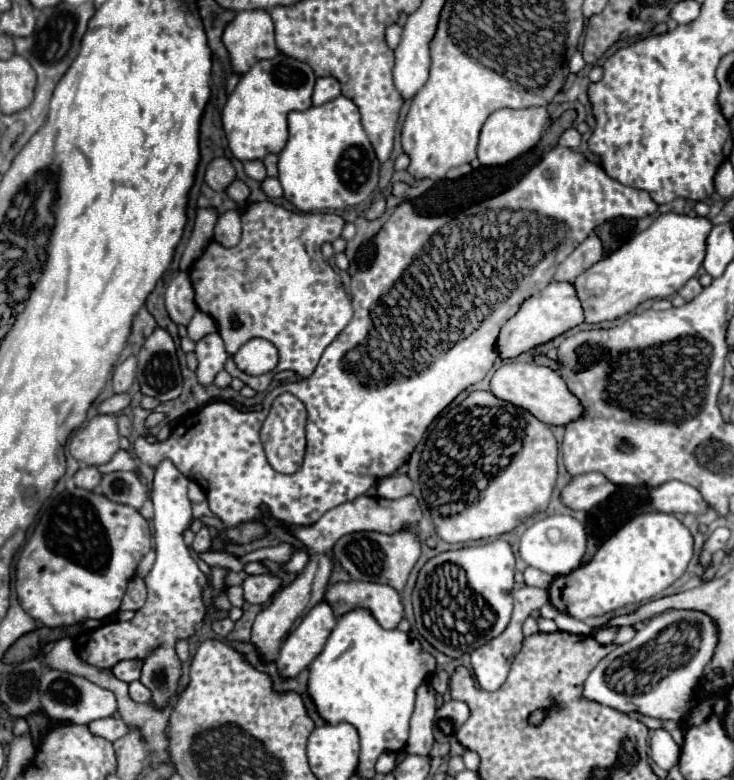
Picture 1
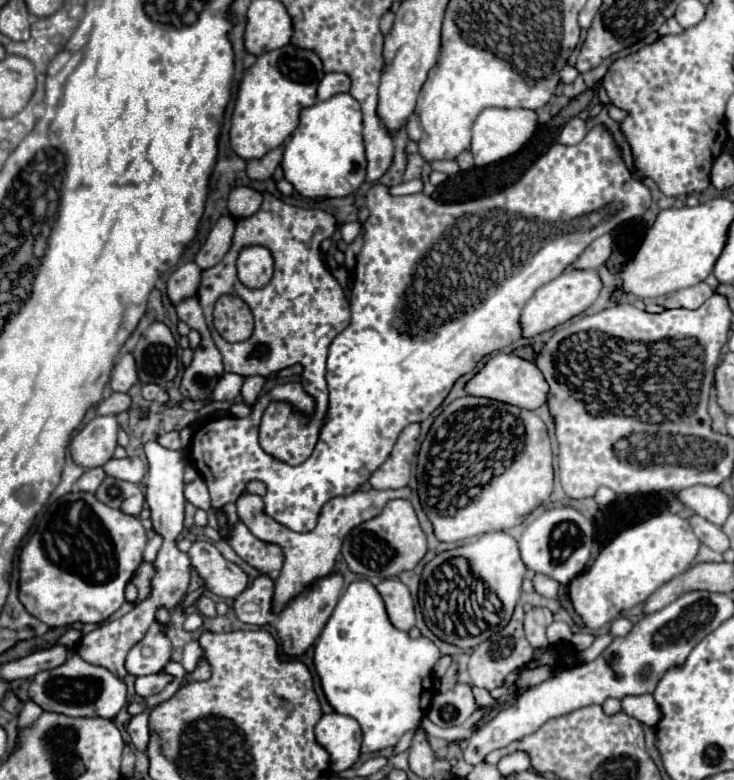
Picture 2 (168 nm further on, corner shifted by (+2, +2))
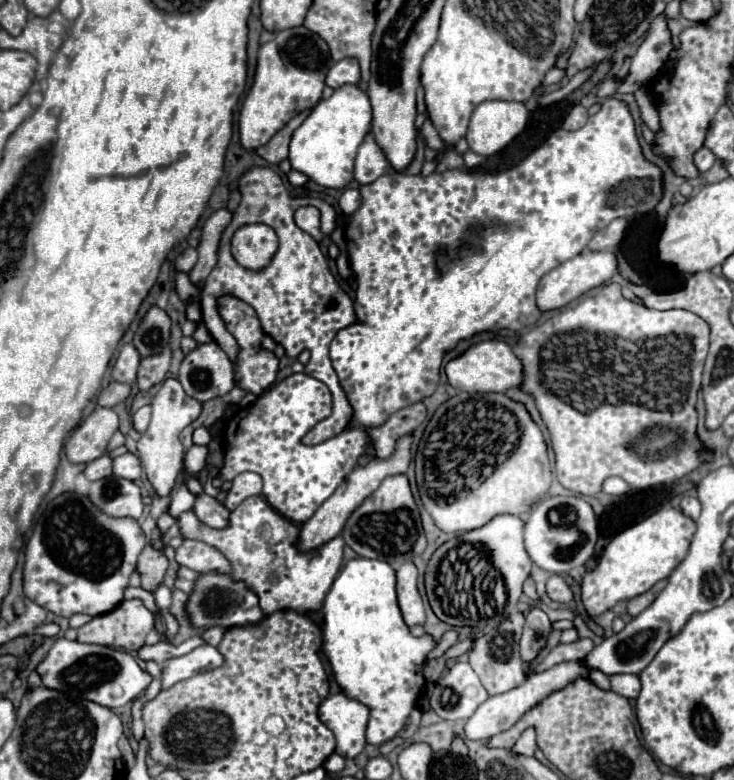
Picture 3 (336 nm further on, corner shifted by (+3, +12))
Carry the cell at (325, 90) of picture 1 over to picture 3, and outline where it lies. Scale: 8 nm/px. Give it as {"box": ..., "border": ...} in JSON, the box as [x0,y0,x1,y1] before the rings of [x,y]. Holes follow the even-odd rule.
{"box":[325,58,359,88],"border":[[[353,58],[335,62],[325,78],[325,84],[329,88],[339,88],[343,84],[357,84],[357,82],[359,82],[359,64]]]}

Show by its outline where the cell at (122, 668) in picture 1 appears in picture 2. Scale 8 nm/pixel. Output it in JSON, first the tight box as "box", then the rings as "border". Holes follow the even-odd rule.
{"box":[126,622,172,676],"border":[[[154,622],[148,634],[128,652],[126,670],[134,676],[158,674],[168,664],[170,650],[172,650],[170,640],[160,632],[160,624]]]}

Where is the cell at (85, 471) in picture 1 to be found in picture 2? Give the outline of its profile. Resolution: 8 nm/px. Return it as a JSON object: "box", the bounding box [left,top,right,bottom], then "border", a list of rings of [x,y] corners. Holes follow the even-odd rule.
{"box":[78,468,106,492],"border":[[[92,468],[92,470],[84,470],[84,474],[80,476],[80,480],[78,480],[78,486],[80,486],[80,490],[84,490],[84,492],[96,492],[96,488],[102,484],[102,480],[106,478],[106,474],[104,474],[104,470],[102,468]]]}

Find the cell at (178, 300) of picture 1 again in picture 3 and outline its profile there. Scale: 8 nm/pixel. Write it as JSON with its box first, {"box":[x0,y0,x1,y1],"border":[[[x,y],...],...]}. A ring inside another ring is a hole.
{"box":[175,248,197,274],"border":[[[187,248],[181,256],[177,256],[177,260],[175,260],[175,270],[189,274],[191,268],[195,266],[195,262],[197,262],[197,250],[195,250],[195,248]]]}

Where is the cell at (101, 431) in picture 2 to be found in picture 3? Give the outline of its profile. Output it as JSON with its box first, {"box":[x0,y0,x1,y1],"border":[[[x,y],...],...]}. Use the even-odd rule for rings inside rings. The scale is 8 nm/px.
{"box":[65,406,119,462],"border":[[[97,406],[67,438],[65,454],[69,462],[91,462],[107,454],[109,438],[119,428],[119,418],[111,408]]]}

